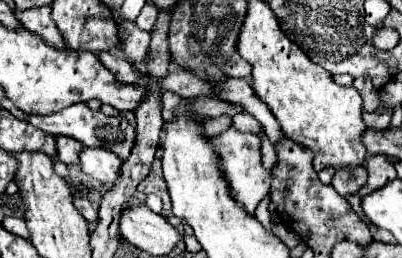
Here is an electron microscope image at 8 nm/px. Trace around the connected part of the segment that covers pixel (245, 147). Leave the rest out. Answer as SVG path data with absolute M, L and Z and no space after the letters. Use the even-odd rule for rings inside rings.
M234 128L222 132L220 136L212 138L212 142L218 148L218 154L222 158L222 170L230 182L232 196L242 204L250 214L254 214L254 208L258 202L270 192L270 172L262 164L262 152L260 152L260 138L256 134L242 133Z

